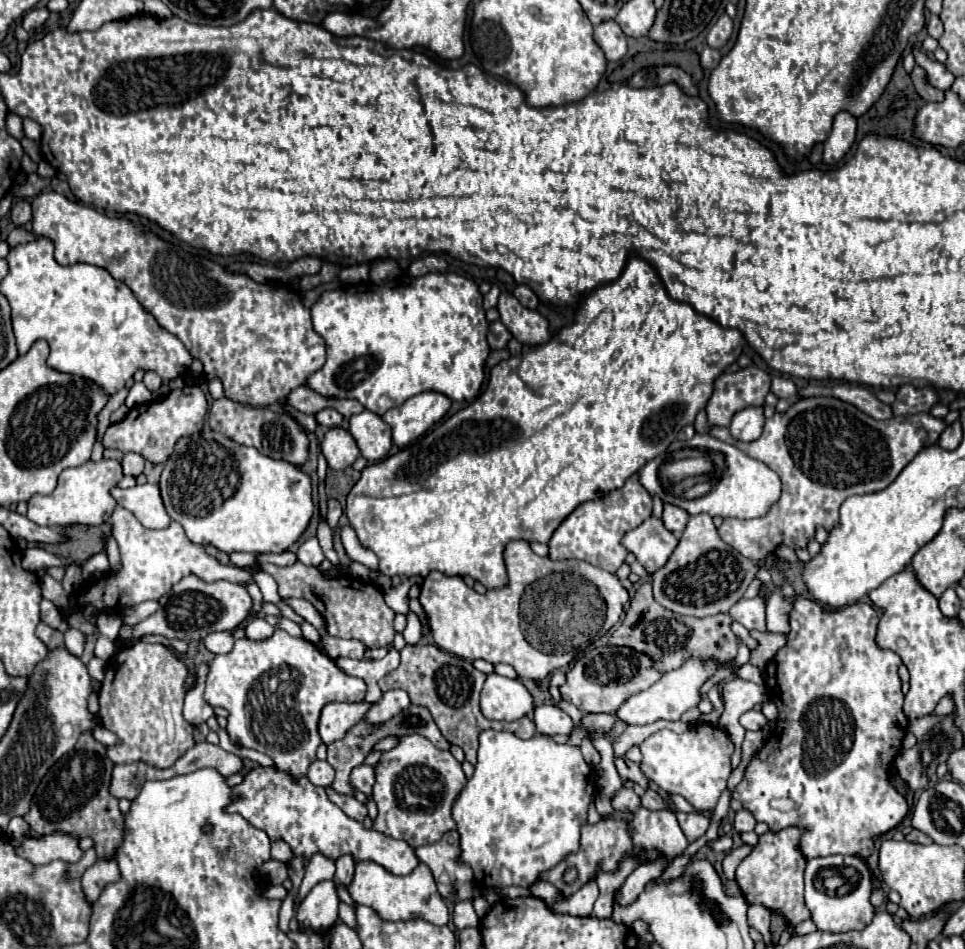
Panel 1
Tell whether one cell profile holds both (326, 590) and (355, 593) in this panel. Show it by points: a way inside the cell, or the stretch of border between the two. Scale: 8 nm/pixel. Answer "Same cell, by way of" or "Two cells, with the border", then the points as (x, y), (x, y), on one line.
Same cell, by way of (340, 591)

